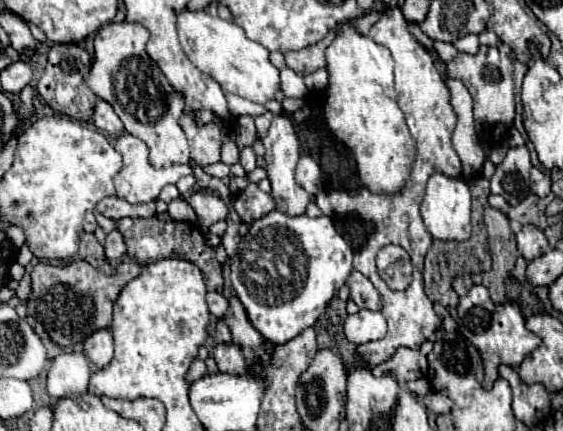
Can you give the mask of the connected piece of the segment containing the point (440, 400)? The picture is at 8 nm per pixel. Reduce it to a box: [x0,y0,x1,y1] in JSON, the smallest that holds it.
[424,392,452,415]

